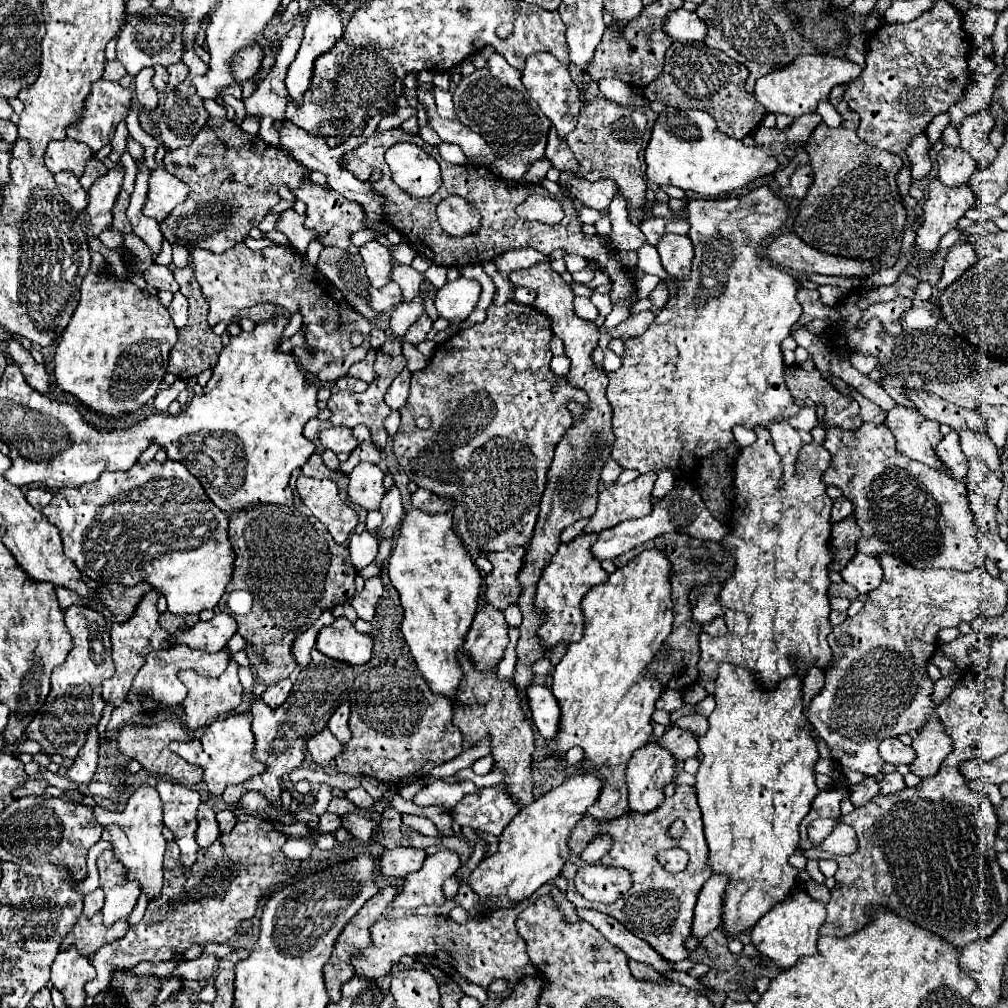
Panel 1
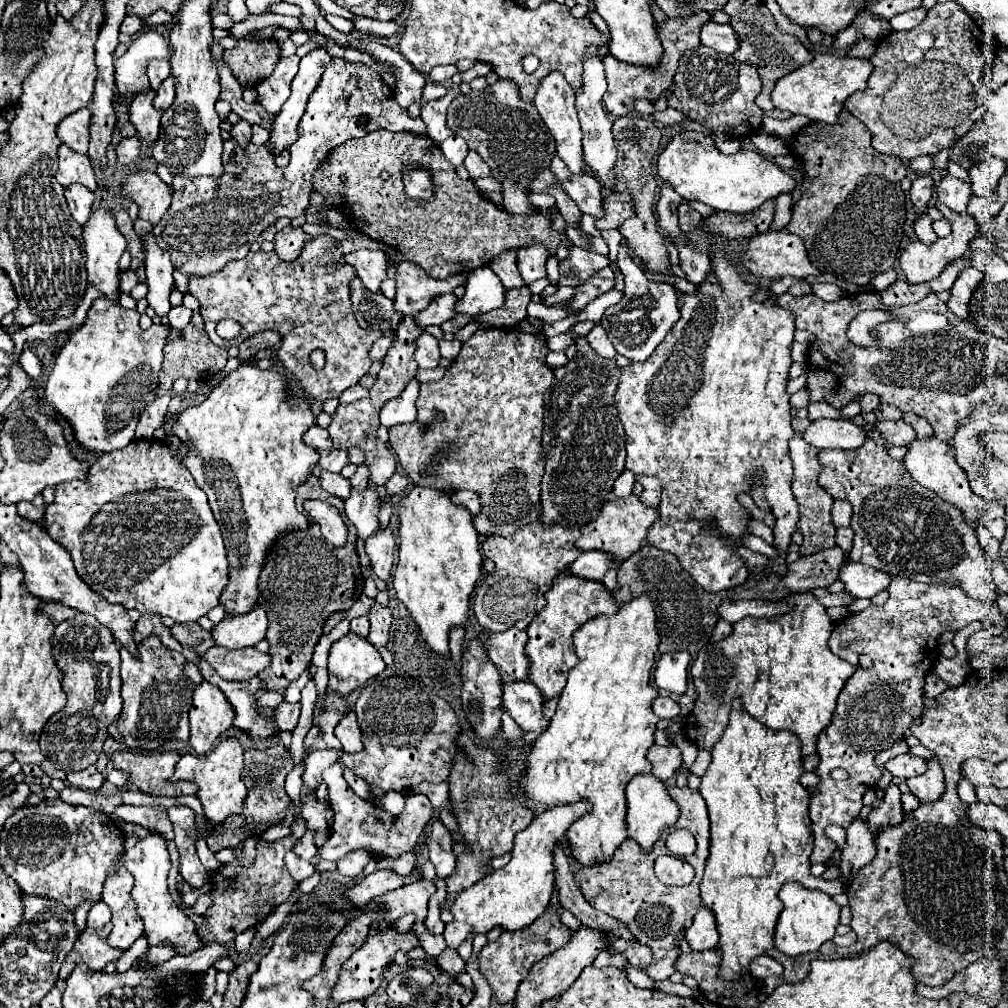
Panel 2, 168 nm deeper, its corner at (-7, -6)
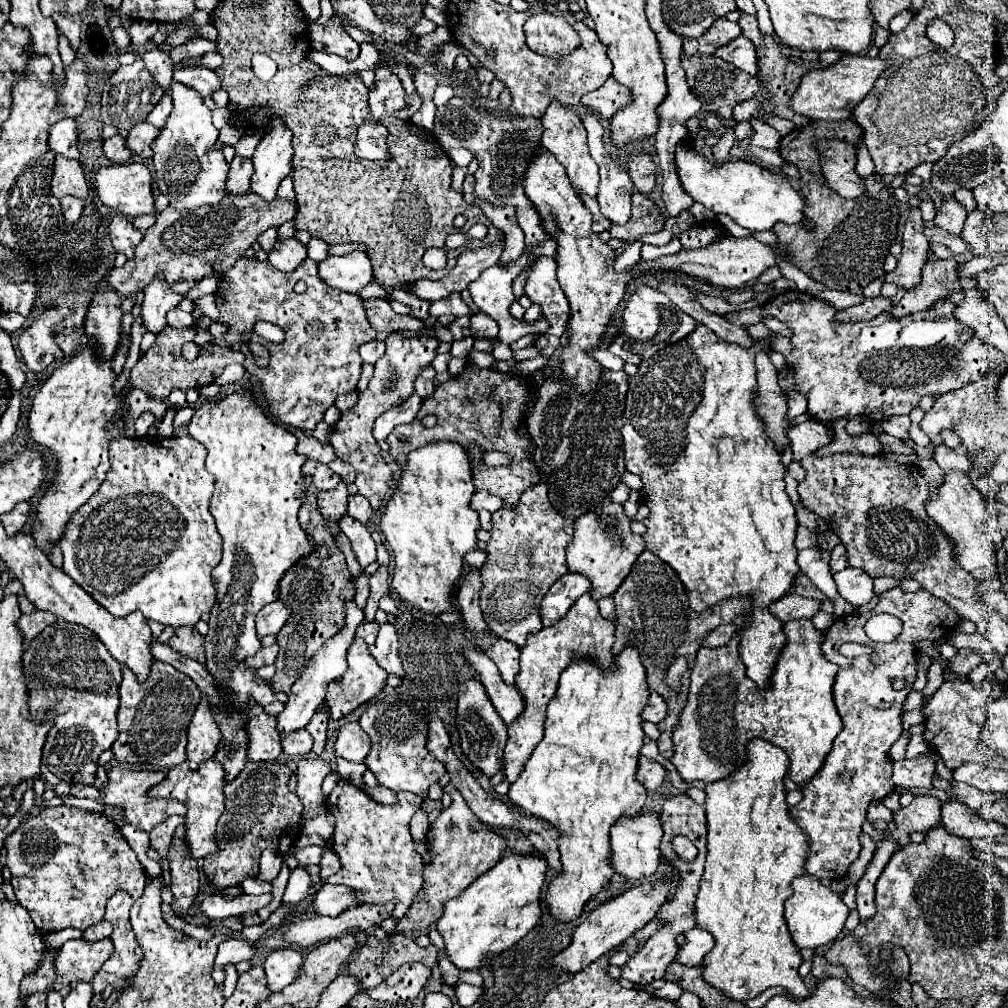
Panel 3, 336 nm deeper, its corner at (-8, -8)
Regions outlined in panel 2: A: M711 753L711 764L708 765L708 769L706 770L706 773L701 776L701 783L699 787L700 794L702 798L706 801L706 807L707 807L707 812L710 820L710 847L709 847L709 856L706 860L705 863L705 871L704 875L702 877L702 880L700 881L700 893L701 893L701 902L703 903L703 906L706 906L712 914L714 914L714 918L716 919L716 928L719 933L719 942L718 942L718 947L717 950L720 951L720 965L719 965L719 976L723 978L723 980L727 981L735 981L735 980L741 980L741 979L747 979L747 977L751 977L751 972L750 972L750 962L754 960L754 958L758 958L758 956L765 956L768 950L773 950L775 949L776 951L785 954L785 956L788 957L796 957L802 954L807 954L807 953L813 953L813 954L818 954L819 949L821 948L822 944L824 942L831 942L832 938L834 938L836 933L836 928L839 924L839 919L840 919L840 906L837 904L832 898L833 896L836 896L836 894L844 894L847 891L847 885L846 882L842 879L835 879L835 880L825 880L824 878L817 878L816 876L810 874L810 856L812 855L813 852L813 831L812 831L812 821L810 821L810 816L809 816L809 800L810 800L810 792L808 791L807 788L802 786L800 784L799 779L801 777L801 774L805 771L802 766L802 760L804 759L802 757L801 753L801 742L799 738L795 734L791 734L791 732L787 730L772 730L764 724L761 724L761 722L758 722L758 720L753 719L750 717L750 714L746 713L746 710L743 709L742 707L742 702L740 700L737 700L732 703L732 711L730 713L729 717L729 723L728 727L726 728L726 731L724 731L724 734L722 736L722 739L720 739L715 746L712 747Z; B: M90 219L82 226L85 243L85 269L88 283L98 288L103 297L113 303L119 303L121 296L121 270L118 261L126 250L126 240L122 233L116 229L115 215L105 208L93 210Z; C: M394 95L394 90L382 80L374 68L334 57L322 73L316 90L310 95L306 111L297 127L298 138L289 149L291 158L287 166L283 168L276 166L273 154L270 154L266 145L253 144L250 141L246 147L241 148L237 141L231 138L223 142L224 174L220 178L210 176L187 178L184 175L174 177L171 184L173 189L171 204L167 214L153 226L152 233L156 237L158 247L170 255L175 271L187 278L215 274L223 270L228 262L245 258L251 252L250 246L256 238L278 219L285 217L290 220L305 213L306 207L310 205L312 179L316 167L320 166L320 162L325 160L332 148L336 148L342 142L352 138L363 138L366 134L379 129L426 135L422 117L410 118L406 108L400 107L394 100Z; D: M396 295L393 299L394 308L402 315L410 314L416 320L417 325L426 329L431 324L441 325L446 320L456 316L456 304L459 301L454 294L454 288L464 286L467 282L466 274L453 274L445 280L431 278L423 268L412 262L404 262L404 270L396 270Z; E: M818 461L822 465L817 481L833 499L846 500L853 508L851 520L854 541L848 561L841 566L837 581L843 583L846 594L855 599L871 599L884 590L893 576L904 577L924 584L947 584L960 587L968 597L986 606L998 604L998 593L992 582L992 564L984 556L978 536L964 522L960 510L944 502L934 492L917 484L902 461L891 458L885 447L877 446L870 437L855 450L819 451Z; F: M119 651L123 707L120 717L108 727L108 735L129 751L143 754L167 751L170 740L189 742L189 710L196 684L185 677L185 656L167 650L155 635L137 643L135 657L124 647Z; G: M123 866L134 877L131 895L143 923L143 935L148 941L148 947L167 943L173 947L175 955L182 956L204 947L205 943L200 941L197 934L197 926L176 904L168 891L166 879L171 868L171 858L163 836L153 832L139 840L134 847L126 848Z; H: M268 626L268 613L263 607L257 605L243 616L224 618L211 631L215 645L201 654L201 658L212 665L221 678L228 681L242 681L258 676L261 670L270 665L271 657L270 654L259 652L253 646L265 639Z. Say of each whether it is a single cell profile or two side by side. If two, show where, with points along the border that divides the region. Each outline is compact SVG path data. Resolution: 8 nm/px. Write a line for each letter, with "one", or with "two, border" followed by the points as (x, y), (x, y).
A: two, border (832, 896), (798, 881), (788, 881), (777, 894), (782, 908), (774, 928), (775, 948)
B: one
C: one
D: two, border (451, 293), (438, 295), (424, 309), (413, 316)
E: two, border (848, 559), (875, 567), (881, 571), (886, 571), (892, 576)
F: one
G: one
H: two, border (215, 645), (222, 645), (229, 649), (252, 647)

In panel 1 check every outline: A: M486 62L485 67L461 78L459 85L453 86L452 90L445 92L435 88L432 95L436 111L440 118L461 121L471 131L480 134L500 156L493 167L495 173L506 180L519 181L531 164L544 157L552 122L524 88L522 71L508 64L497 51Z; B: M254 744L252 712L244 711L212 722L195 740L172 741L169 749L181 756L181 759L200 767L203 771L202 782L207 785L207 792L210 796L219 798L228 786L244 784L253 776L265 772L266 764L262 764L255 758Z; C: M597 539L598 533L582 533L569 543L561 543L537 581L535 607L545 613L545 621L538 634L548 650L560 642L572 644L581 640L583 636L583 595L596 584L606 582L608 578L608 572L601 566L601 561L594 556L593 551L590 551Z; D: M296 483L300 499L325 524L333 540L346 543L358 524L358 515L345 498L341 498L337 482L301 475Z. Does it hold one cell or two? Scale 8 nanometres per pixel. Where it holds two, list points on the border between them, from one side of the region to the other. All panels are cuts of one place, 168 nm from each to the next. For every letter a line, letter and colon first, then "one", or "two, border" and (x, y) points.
A: two, border (452, 90), (451, 98), (454, 111), (459, 120)
B: one
C: one
D: one

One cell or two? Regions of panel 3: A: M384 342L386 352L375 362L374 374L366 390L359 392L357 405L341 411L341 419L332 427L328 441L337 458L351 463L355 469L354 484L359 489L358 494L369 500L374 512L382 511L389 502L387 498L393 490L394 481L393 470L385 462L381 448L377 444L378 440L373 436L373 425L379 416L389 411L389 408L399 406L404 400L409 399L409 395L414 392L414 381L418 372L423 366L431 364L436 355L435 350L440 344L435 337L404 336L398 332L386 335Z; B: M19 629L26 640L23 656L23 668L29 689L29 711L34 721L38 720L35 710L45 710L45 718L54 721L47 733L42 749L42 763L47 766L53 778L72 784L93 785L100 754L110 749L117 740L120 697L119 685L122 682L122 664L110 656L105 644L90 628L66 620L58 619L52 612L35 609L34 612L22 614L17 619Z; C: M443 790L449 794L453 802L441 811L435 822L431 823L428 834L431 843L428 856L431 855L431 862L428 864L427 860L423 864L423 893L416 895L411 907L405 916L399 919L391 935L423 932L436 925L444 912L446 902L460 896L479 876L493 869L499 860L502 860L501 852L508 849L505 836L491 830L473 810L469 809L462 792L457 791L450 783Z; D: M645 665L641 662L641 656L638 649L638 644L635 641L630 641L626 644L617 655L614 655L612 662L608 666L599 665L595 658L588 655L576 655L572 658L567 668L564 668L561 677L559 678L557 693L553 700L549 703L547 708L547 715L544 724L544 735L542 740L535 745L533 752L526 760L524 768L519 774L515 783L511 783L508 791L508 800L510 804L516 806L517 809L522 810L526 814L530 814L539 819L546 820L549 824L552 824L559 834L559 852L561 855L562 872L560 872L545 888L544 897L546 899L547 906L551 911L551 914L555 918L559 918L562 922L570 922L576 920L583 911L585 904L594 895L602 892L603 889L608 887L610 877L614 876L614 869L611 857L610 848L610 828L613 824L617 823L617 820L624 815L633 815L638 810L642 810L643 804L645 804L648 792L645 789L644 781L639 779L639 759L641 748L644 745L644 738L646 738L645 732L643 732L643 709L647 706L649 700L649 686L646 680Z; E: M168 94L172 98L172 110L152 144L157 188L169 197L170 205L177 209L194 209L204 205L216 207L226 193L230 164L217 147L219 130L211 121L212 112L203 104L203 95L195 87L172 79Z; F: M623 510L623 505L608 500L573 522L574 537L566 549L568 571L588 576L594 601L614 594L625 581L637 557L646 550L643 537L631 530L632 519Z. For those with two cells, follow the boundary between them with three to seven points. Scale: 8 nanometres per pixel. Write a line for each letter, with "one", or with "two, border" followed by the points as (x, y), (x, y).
A: one
B: two, border (57, 618), (37, 633), (27, 644)
C: one
D: one
E: one
F: one

